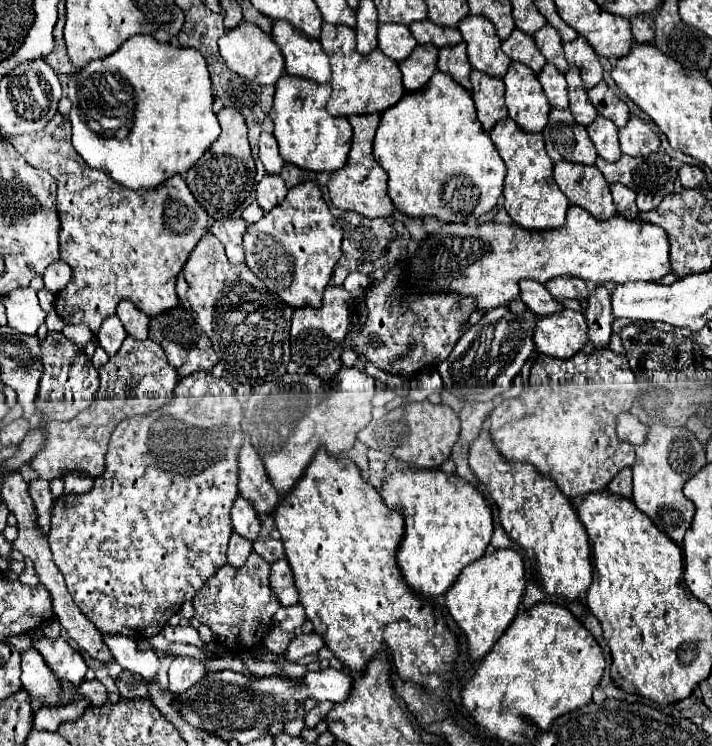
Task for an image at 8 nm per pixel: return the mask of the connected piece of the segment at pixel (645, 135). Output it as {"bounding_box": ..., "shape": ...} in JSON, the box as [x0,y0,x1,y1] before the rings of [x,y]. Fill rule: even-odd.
{"bounding_box":[620,116,660,156],"shape":[[[630,116],[626,128],[620,130],[620,148],[626,156],[648,156],[660,148],[660,138],[644,120]]]}

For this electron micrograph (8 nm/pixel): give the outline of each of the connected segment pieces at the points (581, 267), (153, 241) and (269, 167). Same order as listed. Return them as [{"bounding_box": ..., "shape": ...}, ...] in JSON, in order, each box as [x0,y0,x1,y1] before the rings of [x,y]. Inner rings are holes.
[{"bounding_box":[404,206,670,312],"shape":[[[570,206],[566,224],[560,230],[530,232],[518,224],[444,224],[436,234],[430,234],[418,252],[410,256],[408,268],[404,268],[404,288],[408,294],[424,292],[448,292],[458,298],[472,298],[476,302],[476,312],[486,312],[498,306],[510,306],[512,300],[520,296],[520,280],[548,282],[558,276],[574,276],[584,282],[594,284],[624,284],[630,280],[658,280],[670,272],[668,260],[668,238],[666,232],[650,222],[634,222],[622,216],[612,216],[608,220],[596,220],[580,206]]]},{"bounding_box":[10,114,210,334],"shape":[[[56,114],[42,132],[14,136],[10,138],[10,144],[14,144],[32,168],[44,168],[58,182],[60,258],[72,268],[72,280],[56,294],[56,312],[66,324],[86,324],[96,334],[102,320],[114,316],[118,302],[124,298],[132,300],[148,316],[158,316],[178,304],[174,292],[176,274],[182,270],[192,248],[208,232],[210,220],[180,174],[168,178],[154,190],[130,190],[118,186],[110,176],[88,168],[86,162],[82,162],[82,156],[72,146],[70,122],[62,114]]]},{"bounding_box":[260,132,284,174],"shape":[[[262,132],[260,136],[260,160],[268,174],[280,174],[284,160],[278,154],[278,142],[272,132]]]}]

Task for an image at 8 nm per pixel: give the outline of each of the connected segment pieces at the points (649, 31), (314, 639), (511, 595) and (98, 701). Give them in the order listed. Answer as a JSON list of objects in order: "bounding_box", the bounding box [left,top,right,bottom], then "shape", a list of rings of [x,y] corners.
[{"bounding_box":[630,14,654,44],"shape":[[[638,14],[630,20],[632,36],[638,44],[652,42],[654,38],[654,14]]]},{"bounding_box":[286,632,324,660],"shape":[[[310,632],[310,634],[298,634],[296,638],[292,638],[292,642],[288,644],[286,648],[286,658],[288,660],[300,660],[308,654],[316,654],[320,648],[324,646],[324,640],[322,636],[318,636],[316,632]]]},{"bounding_box":[444,548,526,658],"shape":[[[510,548],[494,550],[462,570],[452,588],[444,594],[444,598],[450,616],[466,636],[468,658],[484,658],[496,644],[496,640],[504,634],[504,630],[512,624],[524,594],[524,586],[526,580],[522,556]]]},{"bounding_box":[78,678,106,706],"shape":[[[96,678],[84,680],[84,682],[78,686],[78,690],[90,700],[92,706],[102,706],[102,704],[106,702],[106,688],[104,688],[104,684],[102,684],[100,680],[96,680]]]}]

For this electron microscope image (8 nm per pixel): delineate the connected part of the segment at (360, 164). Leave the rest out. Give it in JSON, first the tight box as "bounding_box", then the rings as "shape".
{"bounding_box":[328,114,394,218],"shape":[[[362,114],[362,116],[350,116],[348,118],[352,128],[354,128],[354,138],[352,138],[352,150],[348,154],[348,162],[344,168],[336,170],[330,174],[328,180],[328,192],[330,200],[336,208],[340,210],[352,210],[358,212],[366,218],[378,218],[378,216],[392,216],[394,214],[394,204],[386,192],[386,180],[388,174],[384,174],[382,166],[374,160],[372,156],[372,140],[378,130],[380,114]]]}

